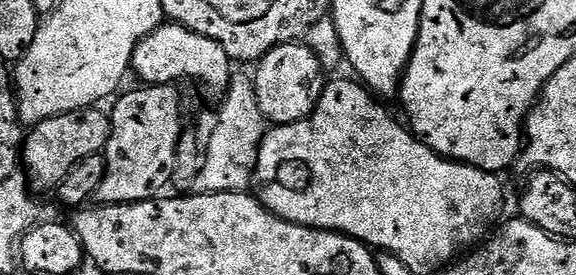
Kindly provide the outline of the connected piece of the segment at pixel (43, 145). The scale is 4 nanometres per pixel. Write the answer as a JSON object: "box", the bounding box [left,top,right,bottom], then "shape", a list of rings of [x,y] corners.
{"box":[21,108,111,193],"shape":[[[94,108],[63,112],[45,122],[34,125],[26,133],[21,153],[21,164],[30,187],[36,193],[58,189],[59,184],[81,162],[81,158],[98,156],[104,151],[111,137],[111,117]]]}

